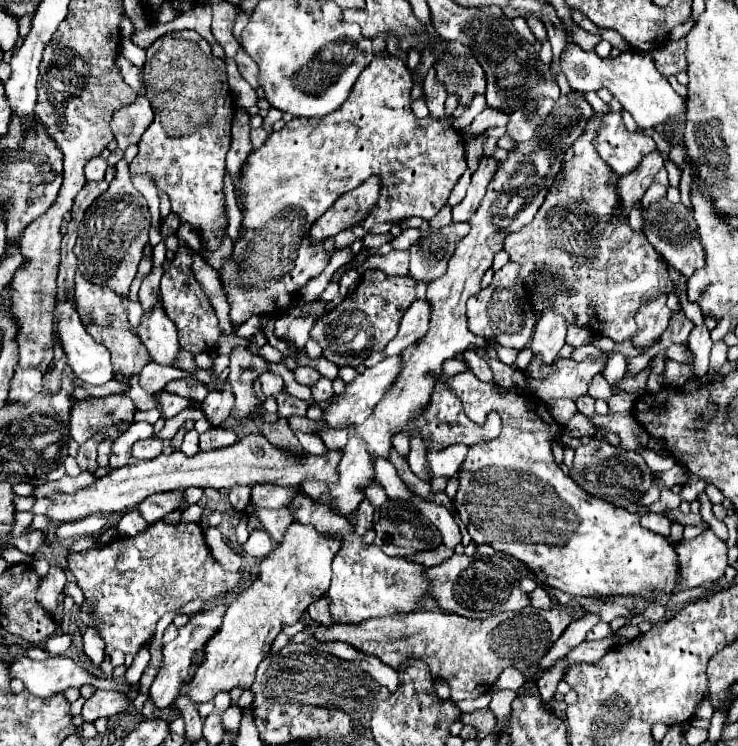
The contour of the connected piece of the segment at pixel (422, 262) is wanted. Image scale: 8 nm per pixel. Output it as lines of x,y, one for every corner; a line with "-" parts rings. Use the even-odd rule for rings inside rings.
451,223
441,229
427,227
421,233
421,239
411,245
411,267
409,275
417,281
431,281
443,273
447,265
445,249
453,249
457,241
461,241
469,233
469,223

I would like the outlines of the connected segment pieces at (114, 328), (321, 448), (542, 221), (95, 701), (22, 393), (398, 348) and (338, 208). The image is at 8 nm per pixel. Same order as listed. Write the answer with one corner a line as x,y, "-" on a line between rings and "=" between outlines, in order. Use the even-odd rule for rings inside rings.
77,271
75,301
77,301
77,313
79,313
85,329
93,335
93,339
97,343
103,343
111,351
113,369
121,371
127,381
133,373
139,373
151,361
145,345
139,341
137,335
131,333
131,325
127,321
127,311
123,309
119,295
115,295
111,289
105,289
105,287
93,285
91,281
85,281
81,271
=
295,431
295,437
297,437
297,441
301,443
301,447
303,447
307,453
321,455
321,453
325,453
325,451
327,451
327,447
323,445
323,441
321,441
317,435
303,433
303,431
=
595,113
585,133
575,139
575,155
563,165
561,189
549,187
535,219
521,231
505,237
505,251
511,261
521,263
519,275
531,293
529,299
537,317
549,309
561,313
567,321
577,315
581,325
623,343
637,331
637,309
661,293
671,293
673,283
665,259
655,253
645,235
633,231
627,221
611,221
617,193
607,183
611,179
617,181
617,175
613,175
593,145
601,119
603,113
-
581,215
593,219
581,219
=
97,689
83,705
81,716
85,721
95,721
99,717
115,717
127,709
127,699
117,691
=
15,367
15,373
9,381
9,397
5,399
5,407
11,407
13,403
25,403
31,401
35,395
41,393
43,385
43,371
37,367
=
415,299
403,315
397,335
385,347
385,355
403,353
409,345
417,343
425,335
425,329
429,329
429,303
425,299
=
369,177
357,189
343,193
333,203
333,207
313,223
313,227
309,229
309,241
313,241
313,245
321,243
325,237
335,237
337,233
365,221
365,217
369,217
369,213
373,211
373,205
377,205
379,195
381,177

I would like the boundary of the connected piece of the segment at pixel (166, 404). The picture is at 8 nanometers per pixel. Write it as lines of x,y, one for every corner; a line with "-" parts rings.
157,391
153,395
153,399
161,405
161,409
165,409
165,417
173,417
177,415
181,409
187,407
187,399
185,397
179,397
175,393
169,393
169,391

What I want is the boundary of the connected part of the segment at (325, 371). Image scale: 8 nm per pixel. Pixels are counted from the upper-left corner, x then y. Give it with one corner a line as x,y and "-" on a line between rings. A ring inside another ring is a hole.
301,355
301,357
299,357
299,365
303,363
303,365
317,367
317,369
321,371
321,375
323,375
323,377
329,377
331,381
339,377
339,367
335,367
333,363
327,363
323,357
321,357
321,359
317,359
317,361
313,361
313,359
307,359
307,355
-
301,357
303,357
303,359
301,359

